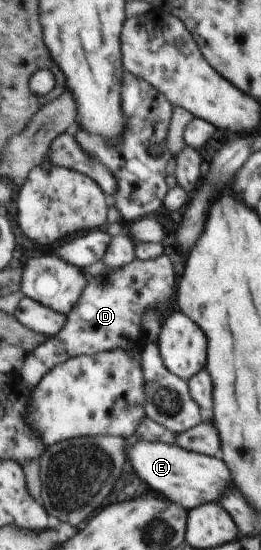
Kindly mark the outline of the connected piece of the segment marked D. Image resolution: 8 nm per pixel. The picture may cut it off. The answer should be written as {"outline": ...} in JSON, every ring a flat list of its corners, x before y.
{"outline":[[160,255,154,259,132,259,125,267,108,267,106,263,96,261,80,268,80,271,86,285,72,312,67,315,66,325,58,335,50,337,26,357,21,375,32,391,39,386,48,371,52,371,60,363,67,363,72,357,100,354,115,349,140,354,148,342,146,331,142,329,142,315,148,309,164,308,164,301,170,297,174,285,172,265,166,257]]}

